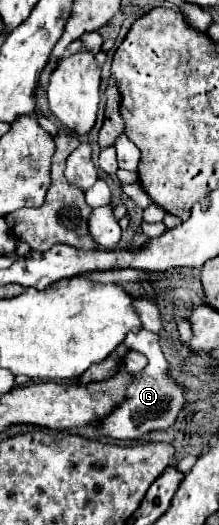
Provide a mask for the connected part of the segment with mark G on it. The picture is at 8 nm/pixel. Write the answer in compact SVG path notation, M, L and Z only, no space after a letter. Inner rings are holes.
M147 330L133 332L125 338L125 346L147 356L149 364L131 380L131 384L125 390L125 398L113 408L113 412L99 420L99 434L113 440L139 440L147 432L167 430L175 424L177 414L185 406L185 386L173 378L171 366L161 352L157 334ZM167 412L173 412L173 416L169 414L169 418L161 418L167 416Z

